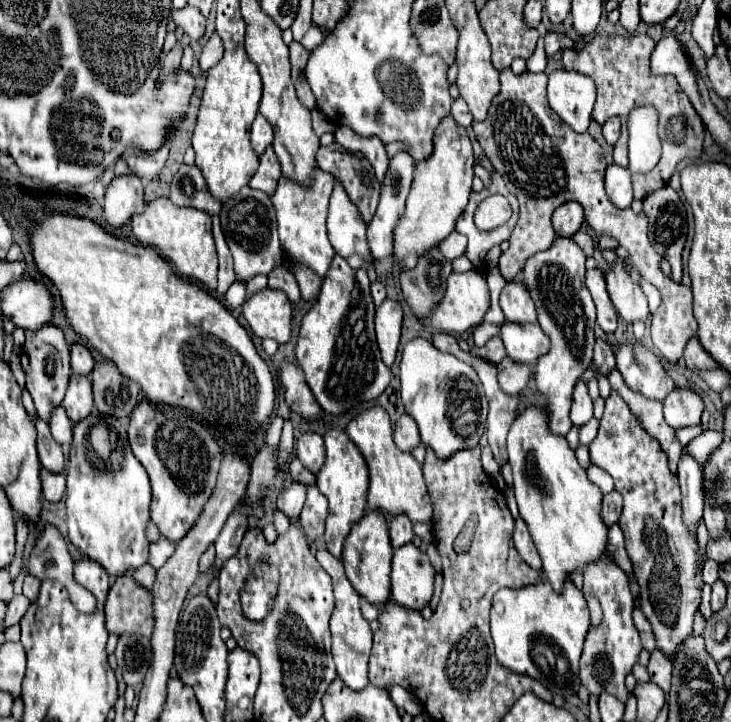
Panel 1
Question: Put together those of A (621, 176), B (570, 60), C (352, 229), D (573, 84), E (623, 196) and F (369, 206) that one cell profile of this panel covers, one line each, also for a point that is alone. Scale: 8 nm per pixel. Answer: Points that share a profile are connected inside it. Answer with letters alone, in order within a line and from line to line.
A E
B
C
D
F

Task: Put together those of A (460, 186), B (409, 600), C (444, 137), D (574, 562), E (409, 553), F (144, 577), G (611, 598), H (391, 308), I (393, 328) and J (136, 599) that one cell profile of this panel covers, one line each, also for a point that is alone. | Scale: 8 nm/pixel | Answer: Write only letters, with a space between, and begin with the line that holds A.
A C
B E
D
F
G
H I
J

